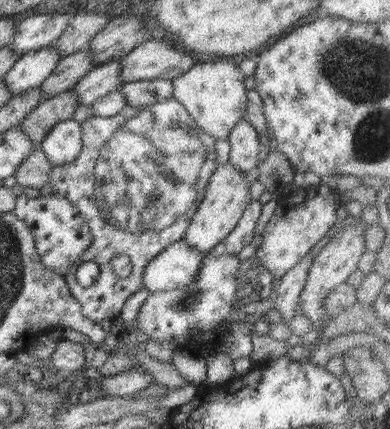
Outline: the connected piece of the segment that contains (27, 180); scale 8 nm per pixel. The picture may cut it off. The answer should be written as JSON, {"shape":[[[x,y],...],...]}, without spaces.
{"shape":[[[38,146],[16,170],[16,182],[23,187],[30,186],[30,188],[40,189],[44,184],[50,182],[52,168],[46,154]]]}

